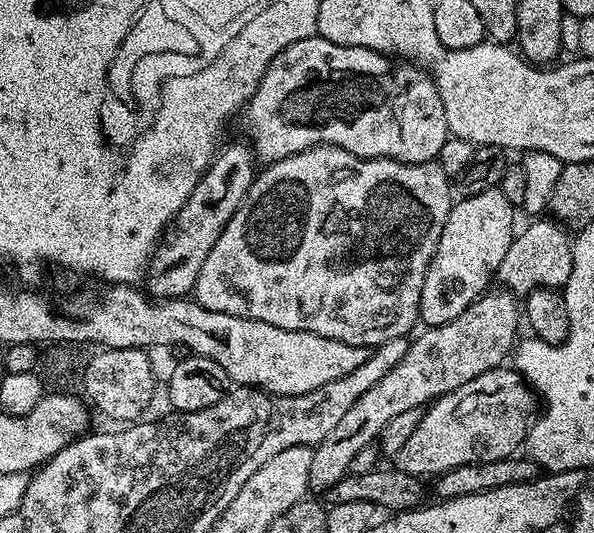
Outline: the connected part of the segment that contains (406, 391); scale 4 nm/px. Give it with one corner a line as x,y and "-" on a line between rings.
491,290
480,296
465,311
457,314
453,322
424,327
424,332
411,340
409,350
405,350
405,358
401,358
401,362
397,362
397,366
393,366
393,370
389,370
389,374
385,374
385,378
381,378
377,386
369,386
369,390
365,390
365,394
361,394
361,398
357,398
357,402
353,402
353,406
345,410
341,422
337,422
337,426
333,426
329,434
325,434
320,444
314,445
309,469
309,485
312,489
326,490
341,482
341,478
350,472
350,462
356,457
357,450
372,443
385,426
385,422
389,422
389,418
405,414
405,410
430,405
439,397
465,386
465,382
473,382
473,378
500,367
506,361
503,359
512,355
520,335
518,332
519,320
521,324
521,304
512,293
506,290
495,291

